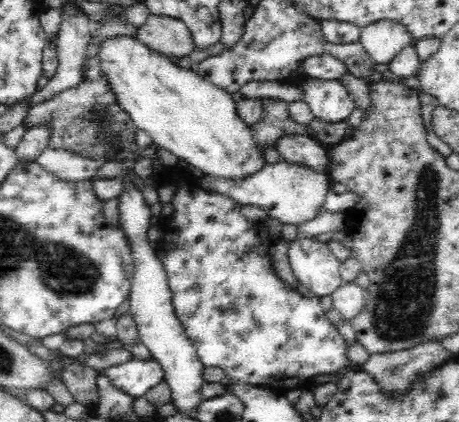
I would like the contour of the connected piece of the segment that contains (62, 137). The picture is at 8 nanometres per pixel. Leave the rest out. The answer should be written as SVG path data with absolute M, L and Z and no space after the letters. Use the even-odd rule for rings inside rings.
M104 77L94 81L82 81L74 88L67 88L56 96L31 106L22 118L20 126L24 132L34 127L50 129L50 136L46 148L70 151L86 158L104 161L112 149L130 150L134 142L136 125L130 120L128 114L116 104L116 99L106 83ZM112 137L112 140L107 140Z

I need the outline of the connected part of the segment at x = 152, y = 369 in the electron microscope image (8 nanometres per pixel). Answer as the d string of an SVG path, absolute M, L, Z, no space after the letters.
M130 359L103 369L111 386L132 398L146 395L154 386L163 382L164 371L158 361Z

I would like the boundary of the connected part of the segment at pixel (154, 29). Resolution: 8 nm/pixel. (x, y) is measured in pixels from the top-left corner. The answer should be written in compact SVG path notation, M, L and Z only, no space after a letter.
M151 14L137 30L137 38L170 58L188 56L195 49L188 27L174 17Z

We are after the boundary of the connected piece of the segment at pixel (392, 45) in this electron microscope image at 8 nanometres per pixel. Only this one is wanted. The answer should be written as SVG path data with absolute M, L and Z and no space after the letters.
M381 20L362 27L358 42L373 62L388 64L400 51L411 45L412 38L402 23Z

